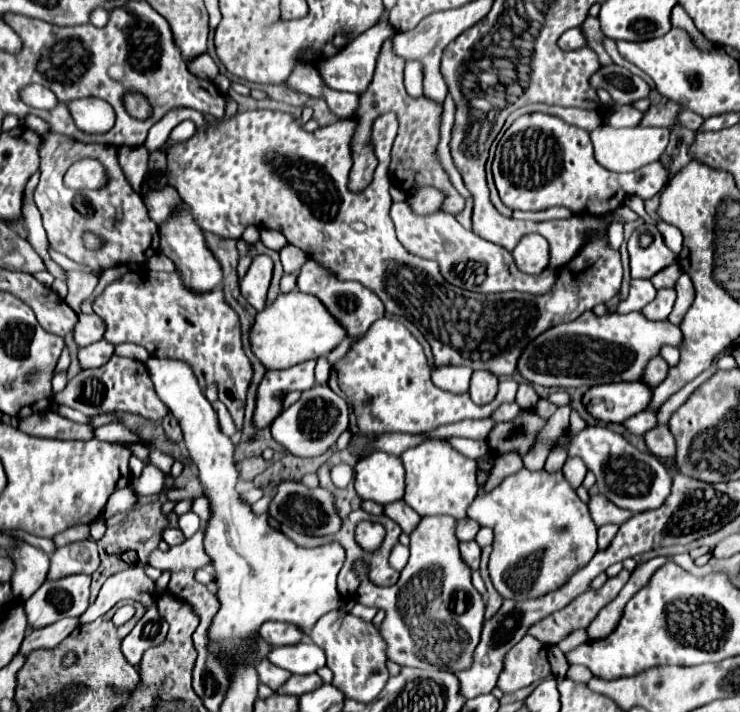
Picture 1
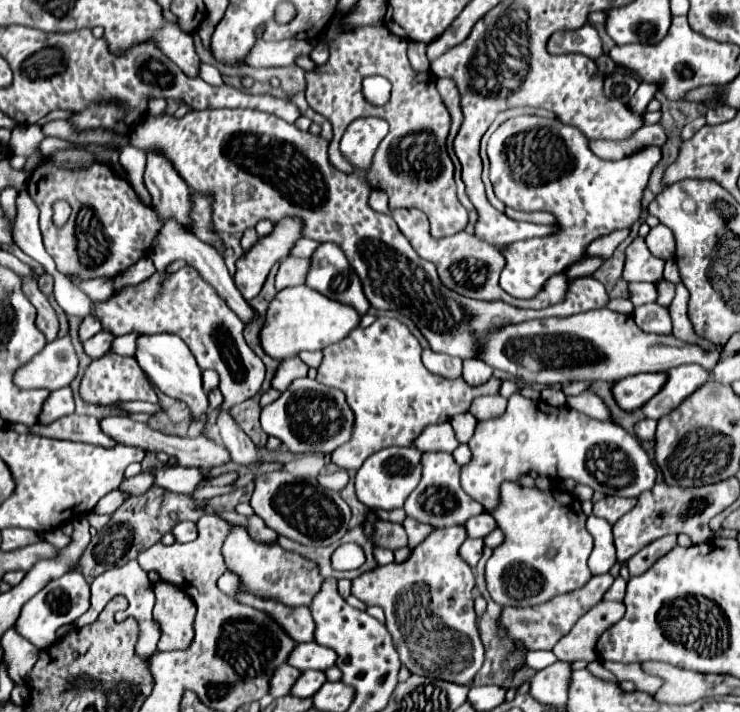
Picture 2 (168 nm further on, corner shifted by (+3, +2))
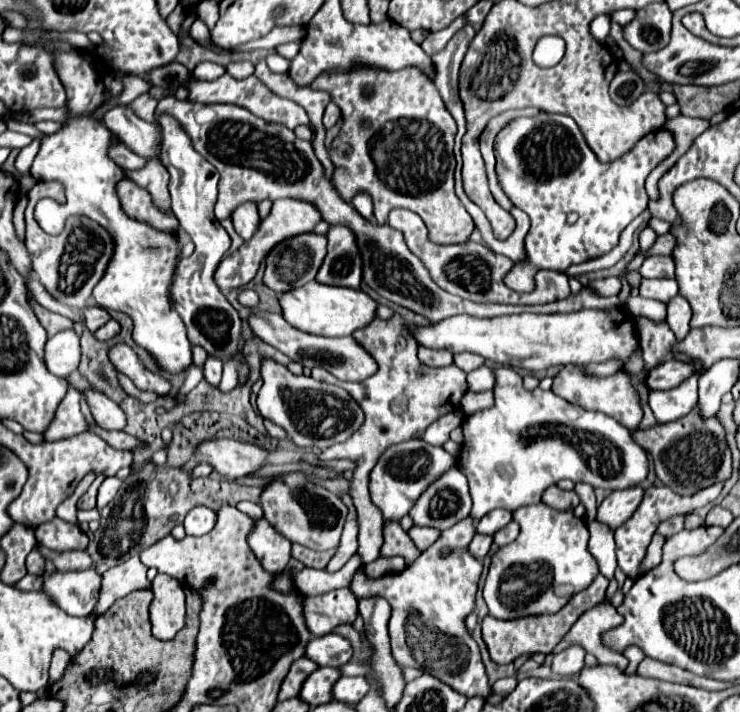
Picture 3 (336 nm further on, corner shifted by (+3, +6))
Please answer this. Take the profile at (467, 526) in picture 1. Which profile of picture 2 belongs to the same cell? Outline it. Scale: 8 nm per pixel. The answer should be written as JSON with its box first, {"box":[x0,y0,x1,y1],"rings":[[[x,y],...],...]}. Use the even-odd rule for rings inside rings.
{"box":[465,513,497,537],"rings":[[[481,513],[477,517],[471,517],[465,523],[465,527],[467,527],[469,537],[487,537],[497,527],[497,521],[489,513]]]}

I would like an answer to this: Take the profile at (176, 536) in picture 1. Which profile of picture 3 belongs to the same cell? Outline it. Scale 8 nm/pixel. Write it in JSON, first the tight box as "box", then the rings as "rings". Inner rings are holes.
{"box":[183,507,215,537],"rings":[[[195,507],[195,509],[191,509],[191,513],[185,517],[183,525],[185,525],[187,535],[193,535],[193,537],[205,535],[205,533],[209,533],[209,531],[213,529],[213,525],[215,525],[215,511],[209,509],[209,507]]]}

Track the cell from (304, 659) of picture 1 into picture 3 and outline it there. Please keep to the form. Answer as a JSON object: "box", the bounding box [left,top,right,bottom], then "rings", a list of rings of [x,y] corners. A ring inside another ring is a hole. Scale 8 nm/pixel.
{"box":[305,633,351,667],"rings":[[[329,633],[323,637],[313,637],[305,647],[305,657],[321,667],[341,667],[351,659],[351,645],[345,637]]]}

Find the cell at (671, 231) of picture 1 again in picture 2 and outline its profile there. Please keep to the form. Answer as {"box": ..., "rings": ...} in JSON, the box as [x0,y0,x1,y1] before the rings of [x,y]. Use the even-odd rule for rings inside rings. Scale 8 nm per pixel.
{"box":[645,225,675,261],"rings":[[[665,225],[653,227],[649,235],[645,237],[645,243],[653,257],[659,257],[663,261],[675,257],[675,239],[673,239],[673,233]]]}

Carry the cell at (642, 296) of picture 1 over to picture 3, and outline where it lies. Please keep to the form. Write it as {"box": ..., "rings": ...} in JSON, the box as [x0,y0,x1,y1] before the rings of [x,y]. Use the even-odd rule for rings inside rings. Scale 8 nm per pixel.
{"box":[639,277,679,303],"rings":[[[663,277],[663,279],[641,279],[639,285],[639,295],[647,299],[659,299],[667,303],[671,297],[679,293],[679,285],[675,279]]]}

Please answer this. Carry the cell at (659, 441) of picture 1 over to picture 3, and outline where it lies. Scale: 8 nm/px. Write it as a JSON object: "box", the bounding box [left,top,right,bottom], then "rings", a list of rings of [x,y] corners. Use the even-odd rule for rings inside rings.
{"box":[553,365,643,431],"rings":[[[565,365],[561,369],[561,373],[553,379],[553,393],[573,405],[583,407],[583,409],[593,409],[593,411],[605,413],[605,415],[613,417],[615,421],[621,421],[621,425],[625,425],[631,431],[635,431],[643,419],[639,397],[635,393],[635,389],[631,387],[629,377],[623,371],[617,371],[615,375],[609,375],[603,379],[597,379],[597,377],[587,377],[583,373],[583,369],[577,365]]]}

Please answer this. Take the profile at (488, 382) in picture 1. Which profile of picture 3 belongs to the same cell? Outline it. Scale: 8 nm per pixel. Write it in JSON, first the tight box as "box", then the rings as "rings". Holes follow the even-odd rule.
{"box":[455,353,485,373],"rings":[[[457,353],[455,355],[455,365],[459,369],[463,369],[465,373],[479,369],[483,363],[485,363],[485,359],[481,359],[481,355],[475,355],[475,353]]]}

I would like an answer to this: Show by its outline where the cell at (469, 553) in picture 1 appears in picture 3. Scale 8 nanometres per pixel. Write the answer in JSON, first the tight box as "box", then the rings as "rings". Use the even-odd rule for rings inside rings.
{"box":[469,535,493,559],"rings":[[[475,535],[473,537],[473,541],[469,543],[469,553],[475,557],[475,559],[483,559],[485,555],[487,555],[487,551],[489,551],[489,547],[491,547],[491,543],[493,543],[493,537],[491,535]]]}

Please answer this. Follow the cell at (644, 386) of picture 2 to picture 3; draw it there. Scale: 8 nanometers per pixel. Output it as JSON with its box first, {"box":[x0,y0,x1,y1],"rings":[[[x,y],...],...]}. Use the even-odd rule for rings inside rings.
{"box":[645,359,703,391],"rings":[[[669,359],[669,361],[663,361],[659,365],[655,365],[647,377],[645,377],[645,387],[655,391],[655,389],[673,389],[677,387],[685,377],[689,377],[689,373],[695,373],[695,371],[703,371],[701,365],[697,363],[681,363],[677,359]]]}

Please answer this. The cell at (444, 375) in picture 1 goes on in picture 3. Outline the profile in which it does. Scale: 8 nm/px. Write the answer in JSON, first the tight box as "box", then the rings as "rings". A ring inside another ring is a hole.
{"box":[419,347,453,367],"rings":[[[419,347],[419,359],[429,365],[429,367],[447,367],[453,365],[453,353],[445,349],[429,349],[429,347]]]}

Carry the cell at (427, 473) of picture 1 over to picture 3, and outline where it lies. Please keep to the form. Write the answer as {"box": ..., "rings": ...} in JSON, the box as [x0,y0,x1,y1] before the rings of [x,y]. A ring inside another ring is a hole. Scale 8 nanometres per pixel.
{"box":[409,465,471,529],"rings":[[[453,465],[435,479],[409,511],[415,525],[449,529],[457,521],[469,517],[471,497],[465,475]]]}

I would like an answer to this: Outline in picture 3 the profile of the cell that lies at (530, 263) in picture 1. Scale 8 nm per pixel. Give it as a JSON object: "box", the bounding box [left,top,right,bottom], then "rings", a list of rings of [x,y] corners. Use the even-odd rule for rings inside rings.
{"box":[495,111,673,293],"rings":[[[541,111],[537,117],[517,117],[509,121],[505,129],[501,129],[495,137],[495,171],[499,185],[511,203],[531,217],[531,229],[525,237],[525,261],[513,265],[513,269],[503,279],[505,285],[517,293],[531,293],[535,289],[537,271],[551,269],[563,273],[575,263],[583,263],[611,251],[619,241],[619,233],[647,209],[649,197],[643,183],[651,169],[655,169],[659,161],[673,149],[673,135],[667,129],[659,129],[645,135],[629,153],[621,155],[619,159],[601,163],[589,149],[577,123],[567,115],[551,115]]]}

